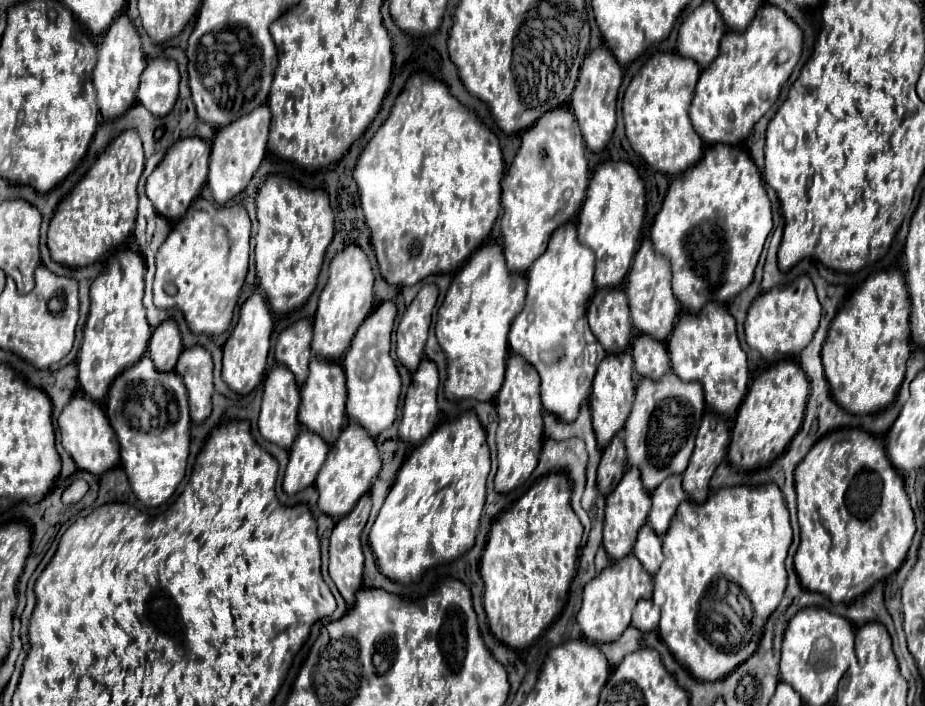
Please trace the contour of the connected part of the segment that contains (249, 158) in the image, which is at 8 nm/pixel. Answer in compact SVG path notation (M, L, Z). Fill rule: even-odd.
M263 104L255 108L253 112L249 112L247 116L241 116L229 126L217 130L217 136L211 144L211 164L209 164L209 176L207 176L207 186L217 204L225 204L233 196L241 194L251 182L251 178L255 176L257 168L261 166L267 154L269 122L271 122L271 112L267 104Z

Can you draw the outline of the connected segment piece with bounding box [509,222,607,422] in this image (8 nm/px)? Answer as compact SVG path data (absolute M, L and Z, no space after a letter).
M563 224L551 236L547 252L531 264L527 272L527 302L509 332L511 352L523 356L541 376L545 412L567 422L575 420L579 404L591 396L593 376L607 354L587 324L587 304L595 292L593 274L595 254L585 244L579 244L577 224Z

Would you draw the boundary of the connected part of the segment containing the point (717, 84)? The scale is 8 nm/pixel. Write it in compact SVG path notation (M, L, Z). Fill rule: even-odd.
M763 4L745 32L727 32L719 48L719 56L707 66L697 82L697 90L689 108L691 122L705 144L739 144L749 136L761 116L777 102L781 88L793 74L801 58L803 36L791 18Z

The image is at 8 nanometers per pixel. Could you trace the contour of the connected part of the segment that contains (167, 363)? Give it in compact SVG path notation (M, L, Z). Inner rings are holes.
M173 320L163 322L161 326L157 326L153 330L153 336L149 340L149 356L155 364L155 368L159 368L159 372L171 372L175 368L181 352L183 352L181 336L179 336L179 328Z

